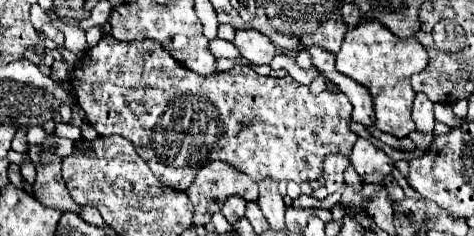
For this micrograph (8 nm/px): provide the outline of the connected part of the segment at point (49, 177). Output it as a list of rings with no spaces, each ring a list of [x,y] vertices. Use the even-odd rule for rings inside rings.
[[[47,135],[39,145],[29,143],[27,153],[37,169],[35,197],[47,207],[77,213],[81,207],[77,207],[77,203],[73,203],[73,199],[67,195],[67,187],[61,177],[61,161],[73,153],[73,141],[61,139],[57,135]]]

